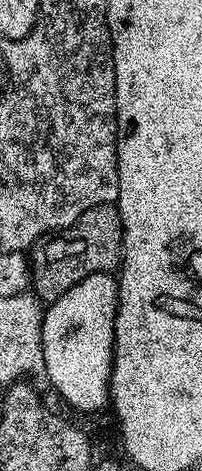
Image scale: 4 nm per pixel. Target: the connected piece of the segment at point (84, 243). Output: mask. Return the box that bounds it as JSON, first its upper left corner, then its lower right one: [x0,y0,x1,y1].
[30,205,122,304]

